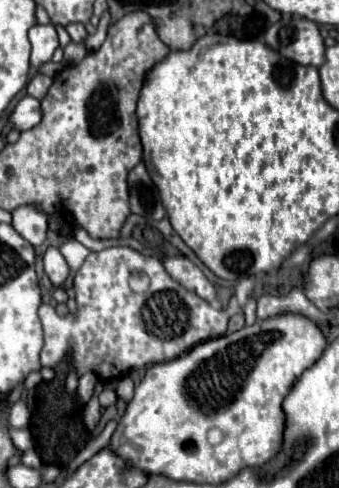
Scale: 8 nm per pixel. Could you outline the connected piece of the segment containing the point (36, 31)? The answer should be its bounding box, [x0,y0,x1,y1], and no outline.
[29,23,59,67]

